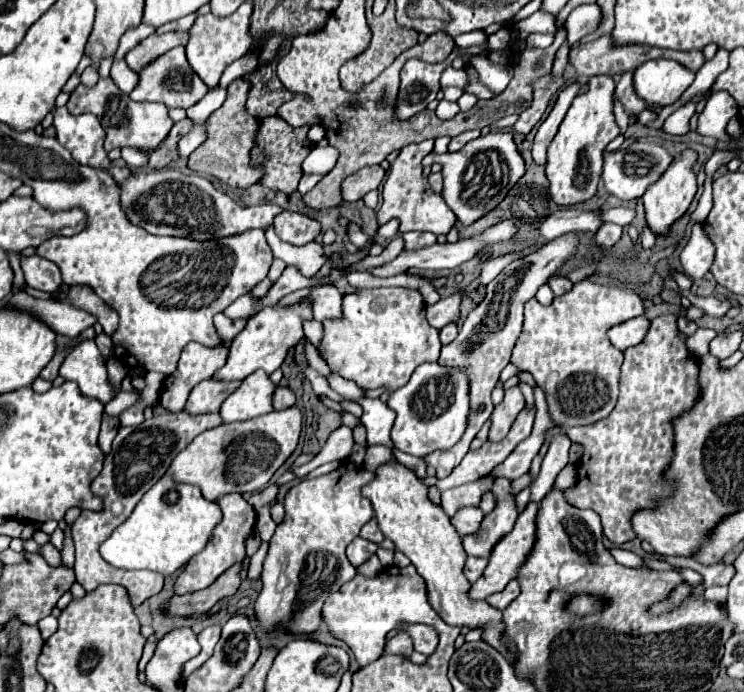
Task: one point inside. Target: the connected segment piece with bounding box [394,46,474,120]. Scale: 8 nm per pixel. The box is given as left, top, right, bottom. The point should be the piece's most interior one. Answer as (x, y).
(418, 80)

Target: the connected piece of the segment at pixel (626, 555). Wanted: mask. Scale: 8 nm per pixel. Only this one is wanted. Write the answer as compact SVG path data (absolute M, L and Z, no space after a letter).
M614 546L614 548L610 548L610 554L616 558L616 562L620 562L624 566L644 566L642 560L640 560L640 556L636 556L634 552L628 552L624 548Z

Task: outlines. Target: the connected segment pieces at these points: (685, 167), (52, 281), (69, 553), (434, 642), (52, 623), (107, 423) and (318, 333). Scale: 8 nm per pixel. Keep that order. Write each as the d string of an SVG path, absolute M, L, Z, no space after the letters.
M686 148L680 156L676 156L670 162L668 170L664 170L664 174L660 174L660 178L656 182L652 182L652 186L648 186L648 192L642 194L646 220L654 234L666 234L670 224L674 220L678 220L690 206L690 202L696 194L696 172L694 172L696 160L698 160L698 152L694 152L692 148Z
M38 254L34 256L20 256L20 266L26 278L26 284L30 288L38 288L44 292L56 292L58 286L62 284L60 268L54 262L48 262L46 258L40 258Z
M70 524L64 528L64 548L62 548L62 560L66 566L74 564L74 546L72 546L72 536L70 536Z
M400 624L392 634L398 634L398 632L410 634L410 638L414 642L414 650L418 650L418 652L422 652L426 656L430 656L438 646L438 634L430 626L424 626L424 624Z
M46 616L46 618L42 618L42 620L38 622L38 628L40 628L40 632L42 632L42 638L46 640L46 638L50 638L50 636L56 632L58 622L56 622L54 616Z
M106 414L102 416L102 428L100 428L100 450L104 452L104 456L110 450L110 444L118 432L118 418L108 418Z
M316 320L304 322L304 334L306 334L306 338L308 338L314 346L318 346L318 342L320 342L320 338L322 338L322 324L316 322Z

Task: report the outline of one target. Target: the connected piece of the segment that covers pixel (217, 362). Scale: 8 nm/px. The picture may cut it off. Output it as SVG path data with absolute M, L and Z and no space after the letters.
M190 342L180 356L178 370L164 380L160 392L160 404L170 412L180 412L186 404L190 390L202 382L212 378L216 370L226 364L228 346L200 346L198 342Z

